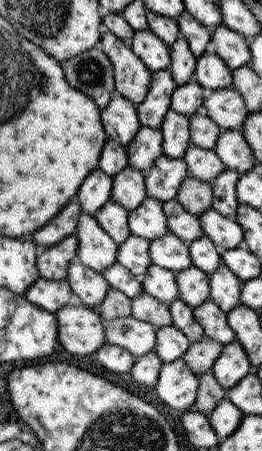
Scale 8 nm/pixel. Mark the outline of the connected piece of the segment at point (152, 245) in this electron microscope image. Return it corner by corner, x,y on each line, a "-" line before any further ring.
169,231
162,237
149,241
148,256
153,265
178,272
193,266
188,253
188,243
180,241

